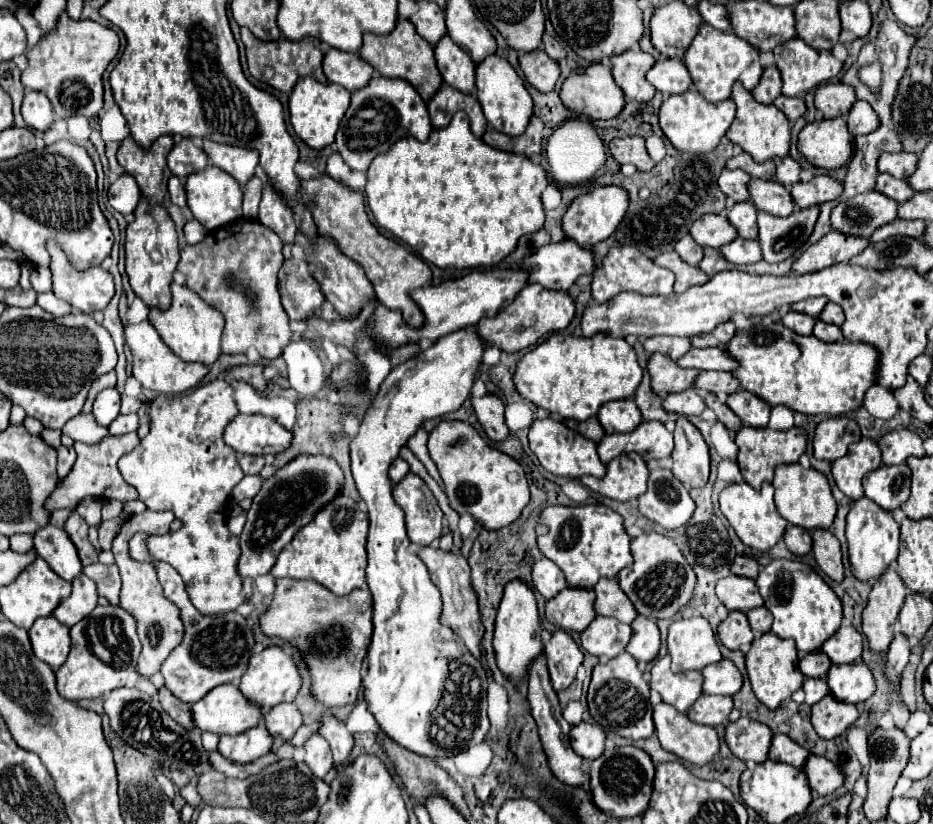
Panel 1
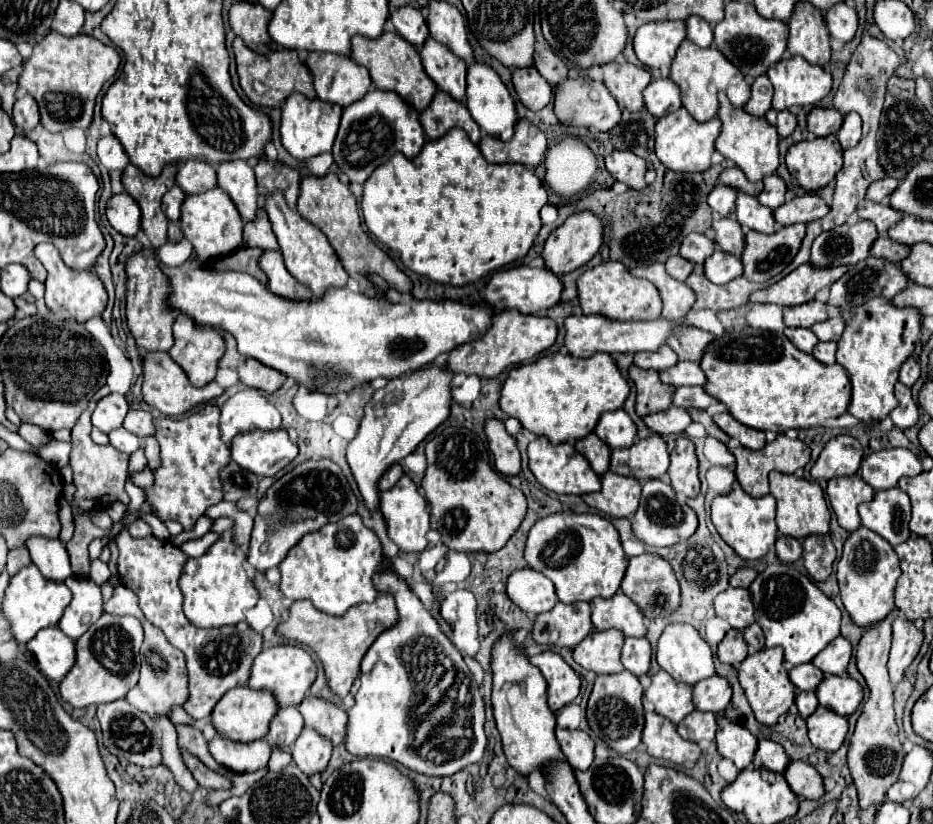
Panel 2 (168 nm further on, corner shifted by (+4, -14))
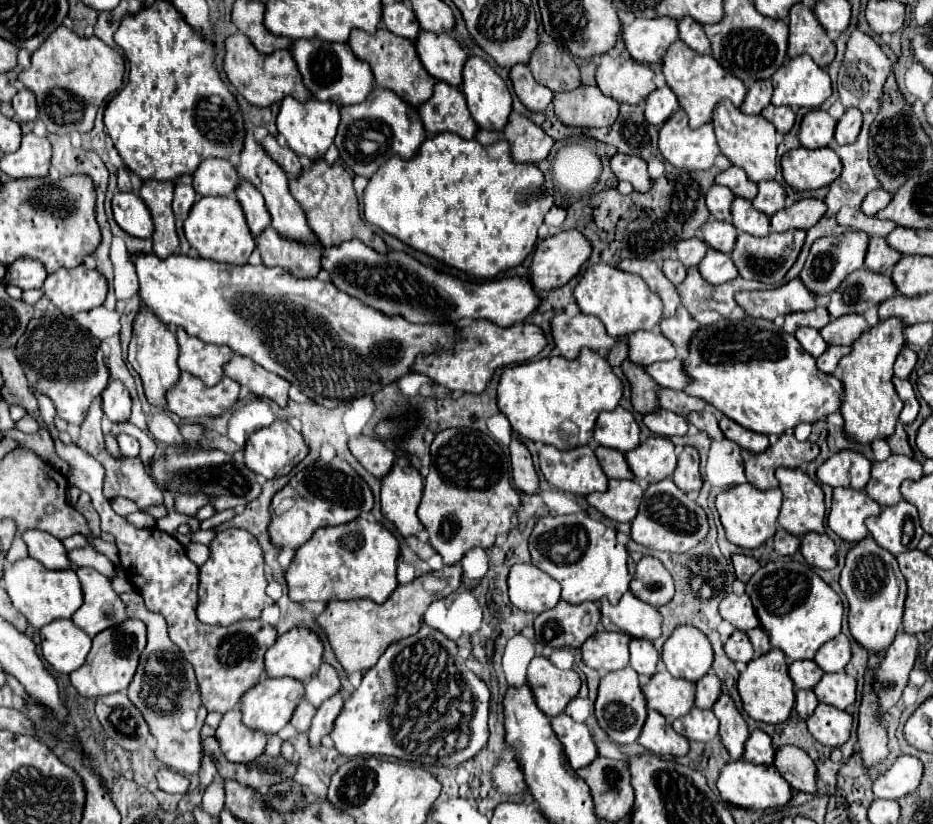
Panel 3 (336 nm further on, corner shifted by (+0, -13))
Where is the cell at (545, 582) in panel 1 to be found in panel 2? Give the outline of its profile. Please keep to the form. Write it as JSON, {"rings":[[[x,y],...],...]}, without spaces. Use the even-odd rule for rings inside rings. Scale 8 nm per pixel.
{"rings":[[[532,568],[516,570],[508,578],[506,592],[516,606],[520,606],[524,612],[532,616],[552,610],[558,602],[552,580],[548,580],[542,572],[536,572]]]}

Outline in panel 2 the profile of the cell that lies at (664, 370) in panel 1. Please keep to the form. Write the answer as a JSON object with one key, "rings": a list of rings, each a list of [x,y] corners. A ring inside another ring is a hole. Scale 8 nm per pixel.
{"rings":[[[632,366],[628,374],[634,380],[636,390],[638,390],[638,396],[636,396],[636,412],[642,418],[648,416],[648,414],[662,412],[662,410],[670,408],[672,394],[674,394],[676,388],[660,382],[660,376],[658,376],[656,370],[644,370],[644,368]]]}

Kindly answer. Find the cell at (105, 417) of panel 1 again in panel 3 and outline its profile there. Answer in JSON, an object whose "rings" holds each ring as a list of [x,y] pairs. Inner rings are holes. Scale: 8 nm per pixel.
{"rings":[[[110,381],[108,387],[102,391],[102,399],[104,399],[102,409],[114,423],[128,421],[132,399],[122,381]]]}

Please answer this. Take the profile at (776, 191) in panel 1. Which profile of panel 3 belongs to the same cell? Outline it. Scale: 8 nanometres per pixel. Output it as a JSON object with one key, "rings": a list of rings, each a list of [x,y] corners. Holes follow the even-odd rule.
{"rings":[[[736,197],[732,201],[732,225],[736,231],[744,231],[754,237],[766,237],[770,233],[770,219],[764,213],[756,211],[752,203],[742,197]]]}

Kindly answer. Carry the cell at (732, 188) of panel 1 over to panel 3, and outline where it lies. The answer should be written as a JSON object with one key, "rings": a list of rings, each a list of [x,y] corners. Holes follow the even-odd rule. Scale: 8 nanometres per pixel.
{"rings":[[[712,185],[712,189],[708,189],[706,193],[706,207],[720,221],[730,221],[732,201],[734,201],[732,191],[722,185]]]}

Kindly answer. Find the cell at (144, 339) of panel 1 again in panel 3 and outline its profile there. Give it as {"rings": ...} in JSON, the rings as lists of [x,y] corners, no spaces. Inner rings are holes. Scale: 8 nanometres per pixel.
{"rings":[[[182,373],[174,389],[168,391],[168,409],[182,419],[192,417],[220,417],[226,409],[238,403],[240,385],[224,377],[218,385],[206,387],[204,381],[192,373]]]}

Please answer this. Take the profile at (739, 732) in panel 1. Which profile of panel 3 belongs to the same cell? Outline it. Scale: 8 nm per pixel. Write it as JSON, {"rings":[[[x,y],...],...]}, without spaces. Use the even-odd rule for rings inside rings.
{"rings":[[[722,693],[716,701],[716,705],[712,707],[712,711],[720,721],[722,745],[728,749],[732,759],[742,759],[744,743],[748,739],[748,725],[744,721],[744,717],[740,715],[740,711],[736,709],[732,697]]]}

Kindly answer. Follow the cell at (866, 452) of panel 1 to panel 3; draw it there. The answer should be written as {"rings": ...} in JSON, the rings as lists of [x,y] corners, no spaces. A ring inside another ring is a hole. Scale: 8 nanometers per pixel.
{"rings":[[[844,487],[834,489],[834,499],[828,515],[828,527],[848,543],[858,543],[868,535],[864,521],[880,513],[880,505],[862,491]]]}

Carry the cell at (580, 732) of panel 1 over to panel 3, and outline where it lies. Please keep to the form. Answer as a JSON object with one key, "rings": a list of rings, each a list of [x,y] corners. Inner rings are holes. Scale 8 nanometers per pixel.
{"rings":[[[560,713],[550,719],[550,725],[562,743],[572,769],[580,769],[598,757],[594,739],[584,723],[576,723],[570,715]]]}

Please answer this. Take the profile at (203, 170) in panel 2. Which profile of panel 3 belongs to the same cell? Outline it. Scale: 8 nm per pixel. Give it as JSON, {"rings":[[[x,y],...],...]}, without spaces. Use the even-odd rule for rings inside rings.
{"rings":[[[206,159],[194,173],[198,195],[230,195],[240,185],[236,169],[226,159]]]}

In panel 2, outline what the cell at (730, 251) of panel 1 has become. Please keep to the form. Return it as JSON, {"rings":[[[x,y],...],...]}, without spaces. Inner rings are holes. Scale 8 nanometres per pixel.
{"rings":[[[716,250],[704,262],[704,272],[708,274],[708,280],[714,284],[728,284],[730,280],[742,276],[744,264],[734,254],[724,254],[724,250]]]}

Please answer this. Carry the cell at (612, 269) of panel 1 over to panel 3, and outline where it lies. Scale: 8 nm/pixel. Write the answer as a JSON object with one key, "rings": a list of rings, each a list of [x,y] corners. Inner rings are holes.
{"rings":[[[606,263],[590,265],[584,271],[580,283],[574,287],[574,299],[582,313],[590,313],[598,317],[604,323],[608,335],[618,337],[618,339],[638,329],[654,329],[658,321],[662,319],[660,297],[656,297],[656,293],[652,293],[640,277],[624,273]]]}

